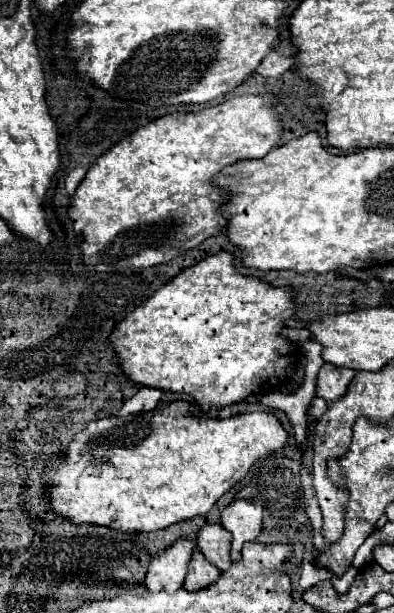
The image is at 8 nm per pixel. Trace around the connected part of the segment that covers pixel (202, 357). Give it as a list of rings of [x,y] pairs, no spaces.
[[[218,253],[184,269],[164,287],[160,287],[144,305],[128,313],[112,331],[116,365],[132,383],[194,397],[202,411],[228,407],[244,401],[248,395],[266,393],[266,383],[286,377],[286,369],[298,361],[296,347],[280,335],[284,319],[294,313],[292,293],[286,287],[270,287],[258,277],[246,277],[234,271],[234,257]]]

